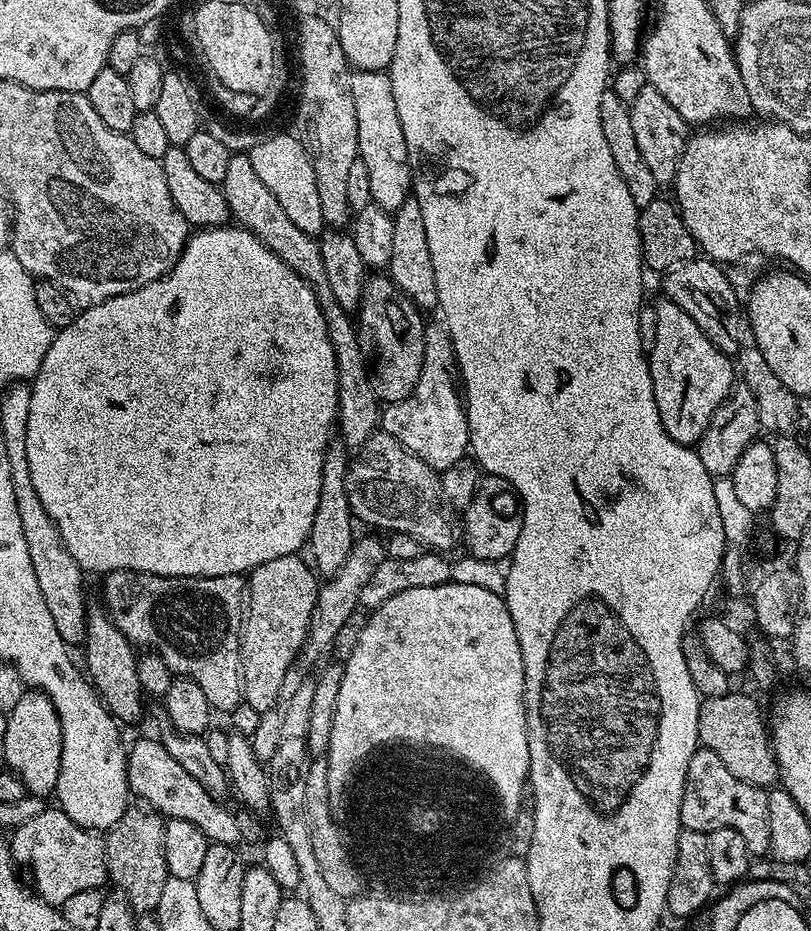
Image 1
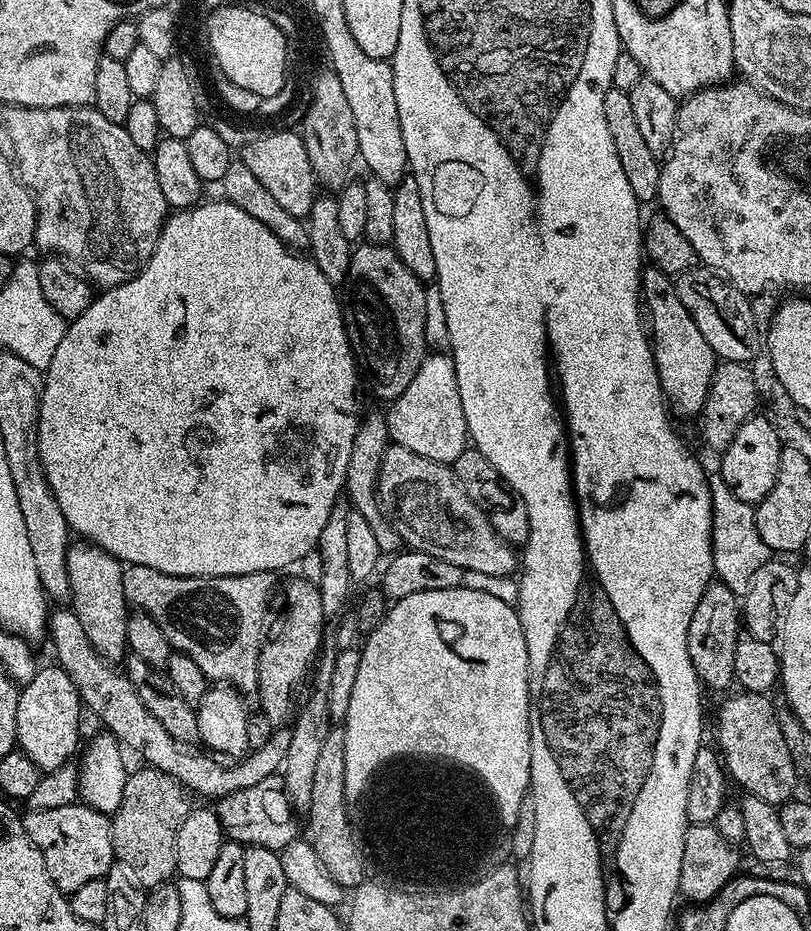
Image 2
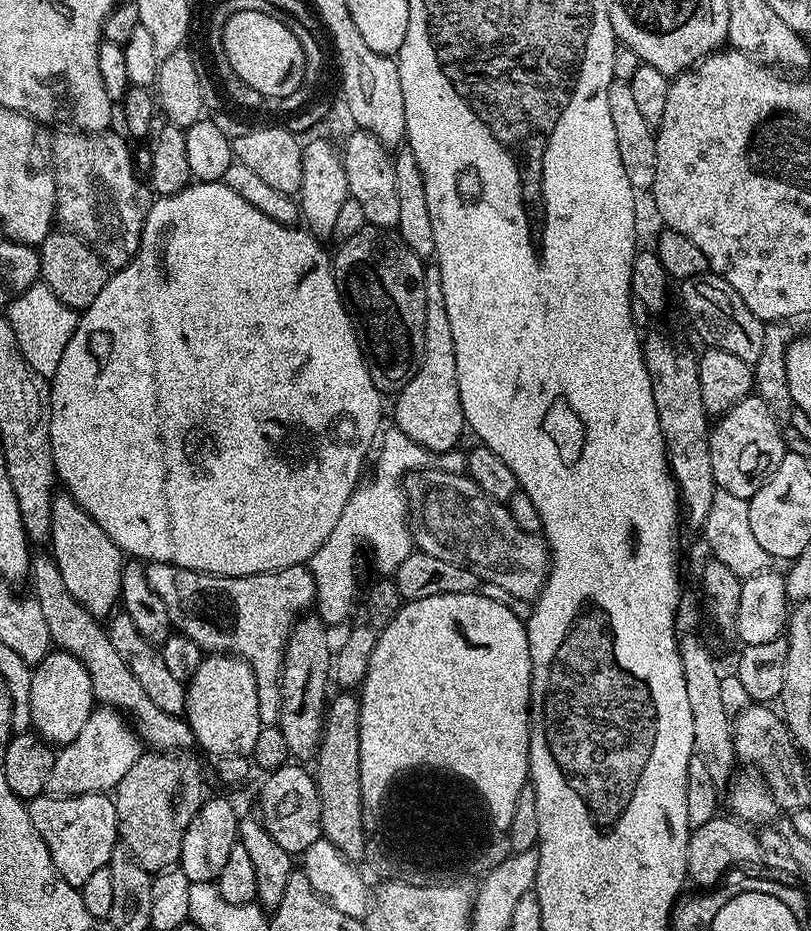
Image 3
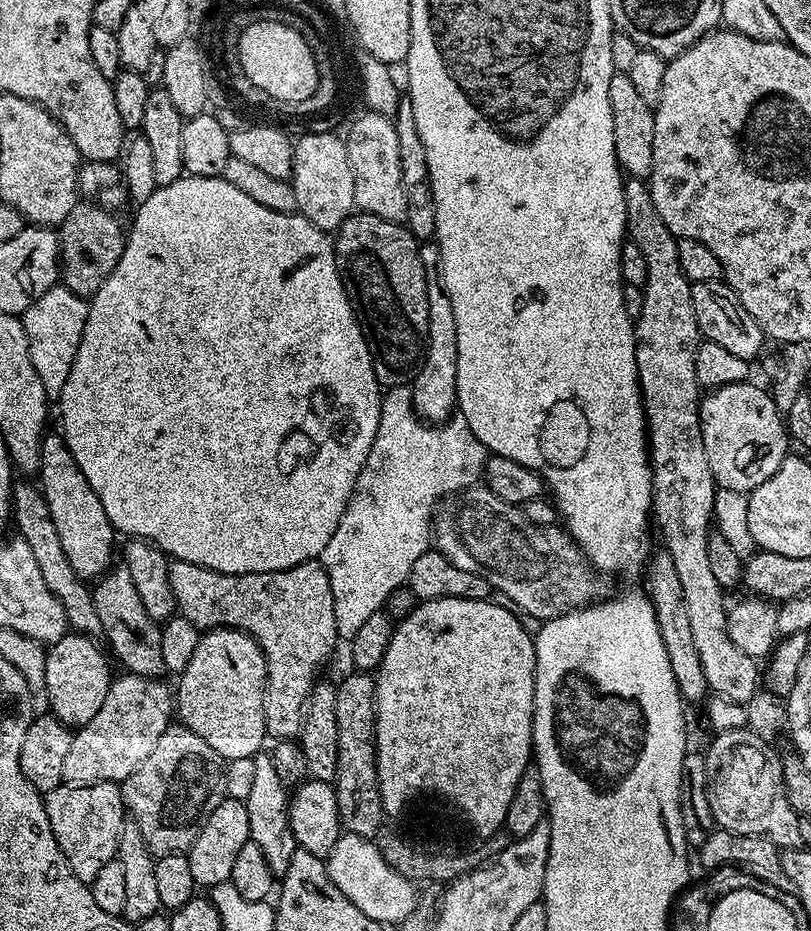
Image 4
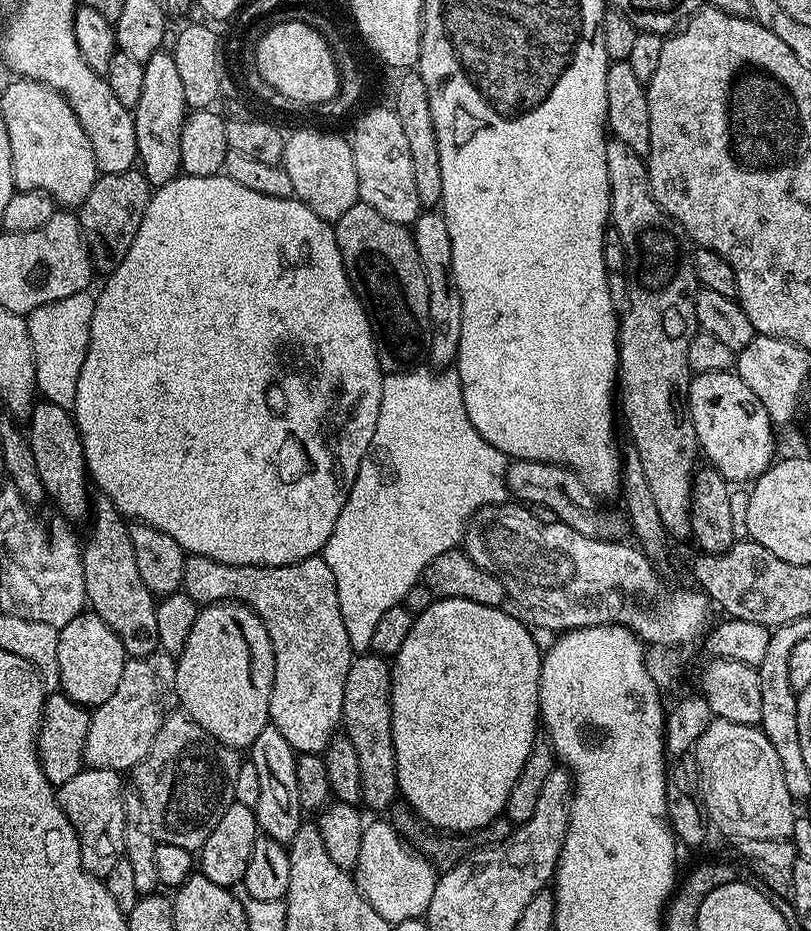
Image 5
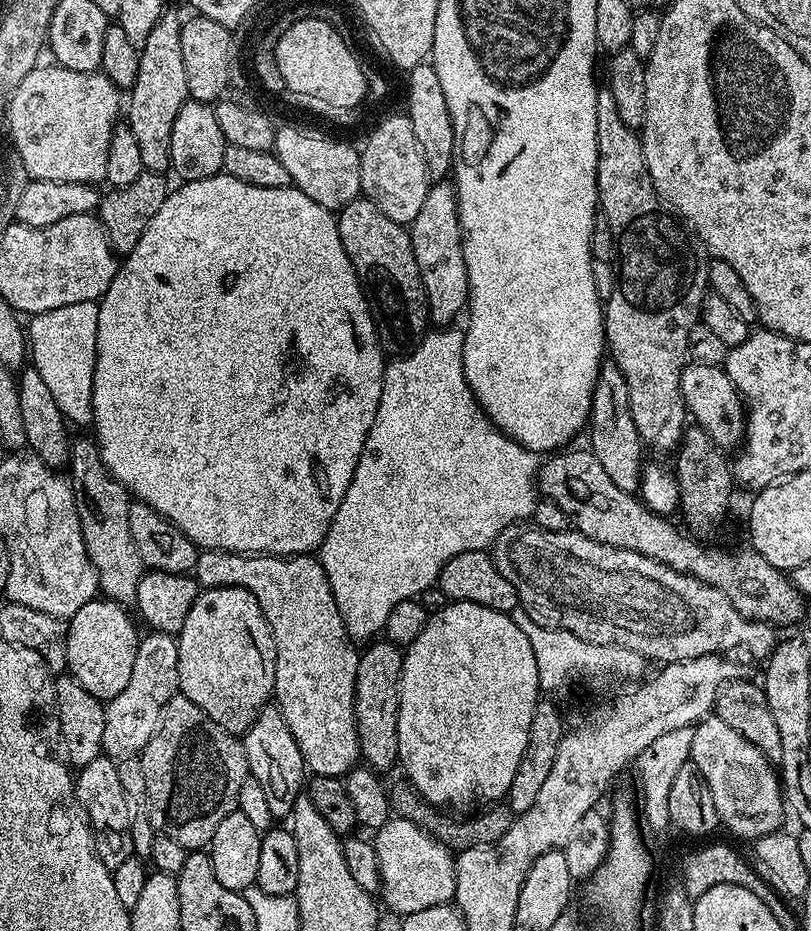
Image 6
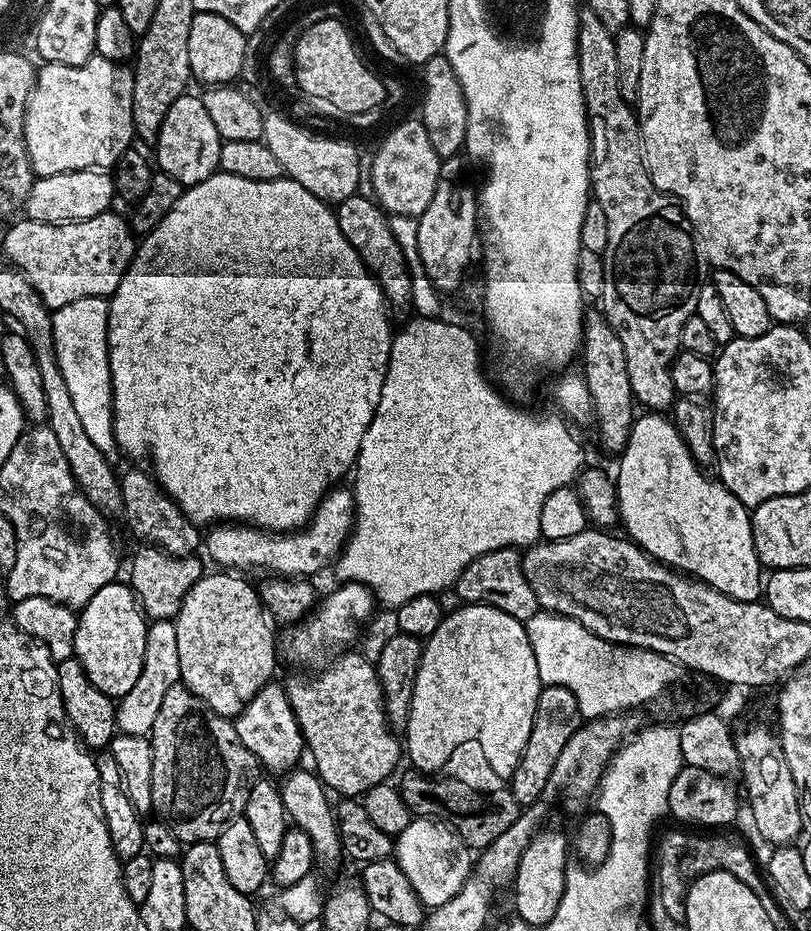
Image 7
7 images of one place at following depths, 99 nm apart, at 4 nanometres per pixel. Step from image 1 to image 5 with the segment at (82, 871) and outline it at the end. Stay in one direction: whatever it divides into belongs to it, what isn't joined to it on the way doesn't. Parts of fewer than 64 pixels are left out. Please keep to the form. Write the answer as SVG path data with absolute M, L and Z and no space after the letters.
M85 767L70 782L56 788L56 800L66 814L70 826L74 826L80 843L82 866L90 874L104 877L124 853L124 804L123 792L126 787L121 773L114 770L98 770Z

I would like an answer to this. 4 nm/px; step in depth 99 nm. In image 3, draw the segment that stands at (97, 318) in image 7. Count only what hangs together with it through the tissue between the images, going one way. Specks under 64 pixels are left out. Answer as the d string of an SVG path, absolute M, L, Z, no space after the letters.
M37 282L8 305L6 315L28 365L38 374L50 378L58 370L58 362L62 362L62 353L66 351L66 342L70 342L76 329L77 309L58 302L50 286Z

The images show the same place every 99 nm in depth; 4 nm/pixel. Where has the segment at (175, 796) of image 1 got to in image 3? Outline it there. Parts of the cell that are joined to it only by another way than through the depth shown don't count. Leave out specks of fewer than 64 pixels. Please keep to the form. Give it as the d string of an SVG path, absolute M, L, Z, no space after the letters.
M286 762L281 768L276 768L273 772L267 773L264 785L260 788L260 812L259 819L264 821L266 830L282 850L293 854L302 854L306 846L314 846L322 838L322 810L320 809L320 799L316 789L316 781L313 773L308 772L307 767L301 766L296 762Z

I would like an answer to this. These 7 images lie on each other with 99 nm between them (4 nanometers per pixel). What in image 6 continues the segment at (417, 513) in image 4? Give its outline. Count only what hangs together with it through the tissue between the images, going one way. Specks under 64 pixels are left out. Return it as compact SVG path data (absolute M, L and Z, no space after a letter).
M440 326L435 330L429 330L411 352L389 359L384 370L378 414L374 414L374 426L370 426L366 434L362 454L358 458L354 478L350 478L350 486L342 498L342 506L338 506L338 514L334 514L334 522L330 522L330 530L318 549L319 562L332 587L334 602L342 614L348 637L353 642L361 642L360 640L368 642L379 637L386 626L386 618L390 618L390 610L394 610L398 602L415 600L421 592L433 587L440 579L442 566L446 566L450 558L467 552L483 552L491 549L505 530L517 522L527 521L538 499L536 473L539 472L541 463L541 457L537 453L523 448L512 437L495 428L489 416L481 410L480 403L472 396L470 386L464 377L464 333L459 327L456 329L456 326Z

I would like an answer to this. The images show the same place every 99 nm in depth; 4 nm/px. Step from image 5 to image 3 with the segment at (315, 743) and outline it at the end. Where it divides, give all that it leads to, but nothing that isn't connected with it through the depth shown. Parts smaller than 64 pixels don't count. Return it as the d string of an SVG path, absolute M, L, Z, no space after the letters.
M153 560L146 567L146 582L154 586L154 594L158 594L158 598L162 598L166 604L172 627L179 635L198 642L205 654L231 654L246 661L254 670L256 685L265 693L275 693L279 689L286 638L302 614L307 613L316 603L312 572L302 564L279 568L276 572L256 572L253 576L215 576L209 572L195 572Z

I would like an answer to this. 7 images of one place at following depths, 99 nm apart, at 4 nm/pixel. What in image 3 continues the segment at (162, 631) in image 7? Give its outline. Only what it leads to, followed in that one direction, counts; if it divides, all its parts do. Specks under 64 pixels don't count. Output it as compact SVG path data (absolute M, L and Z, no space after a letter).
M107 706L97 707L90 714L86 726L82 726L74 742L63 745L56 752L54 770L50 770L47 795L81 796L91 792L111 793L126 778L130 766L138 762L143 745L136 729L121 713Z

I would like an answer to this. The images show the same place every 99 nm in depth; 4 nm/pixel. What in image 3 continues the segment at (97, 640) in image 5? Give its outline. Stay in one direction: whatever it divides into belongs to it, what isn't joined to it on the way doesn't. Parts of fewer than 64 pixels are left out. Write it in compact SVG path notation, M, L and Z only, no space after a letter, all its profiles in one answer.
M59 650L49 651L42 662L32 668L30 682L31 727L53 746L63 746L78 738L82 726L94 711L94 697L90 686L90 674L86 666L74 654Z

